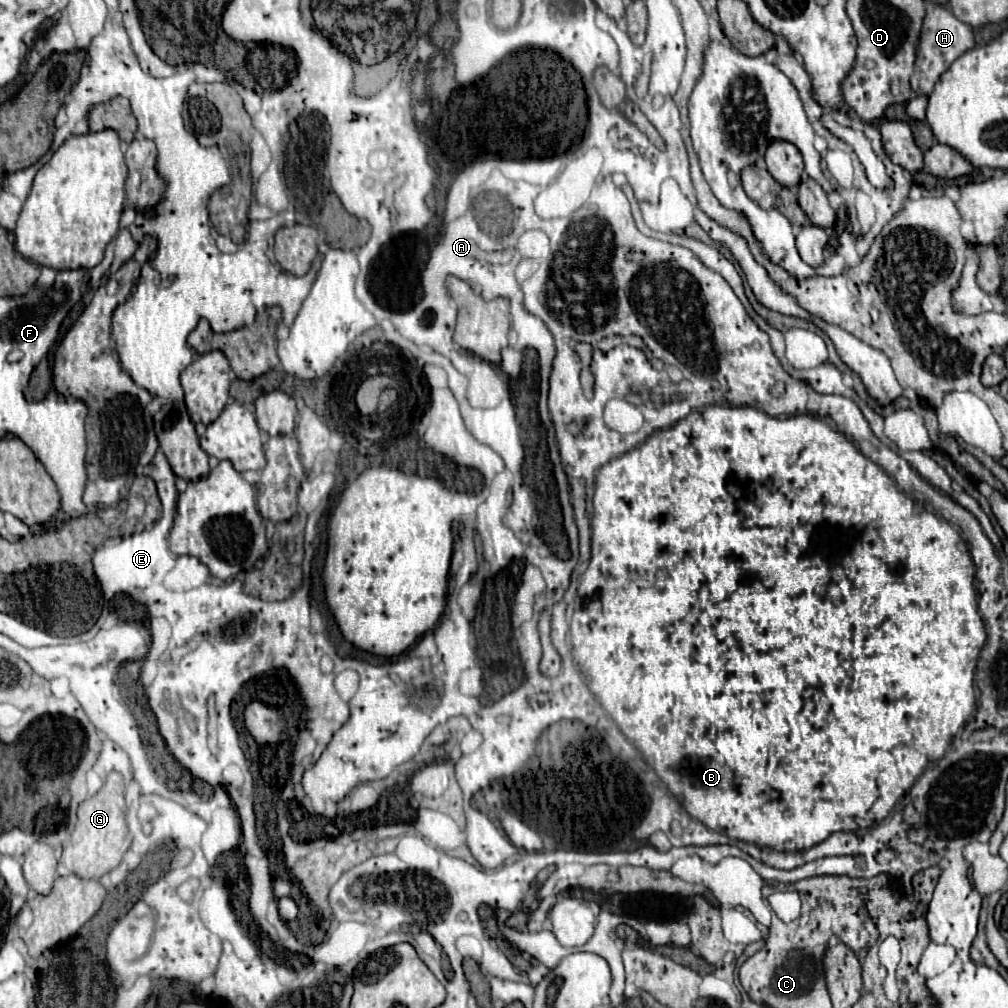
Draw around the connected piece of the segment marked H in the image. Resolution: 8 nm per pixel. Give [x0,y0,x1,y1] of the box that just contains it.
[910,6,974,96]

